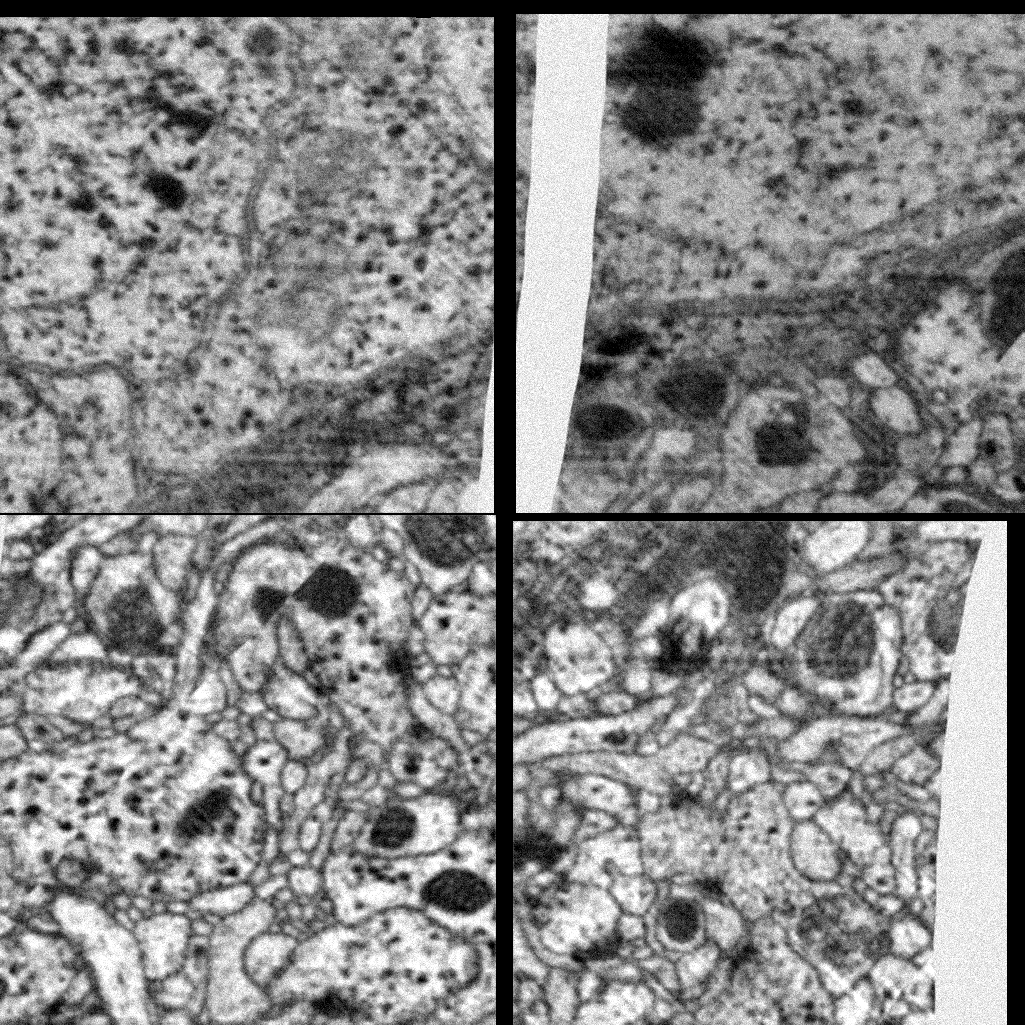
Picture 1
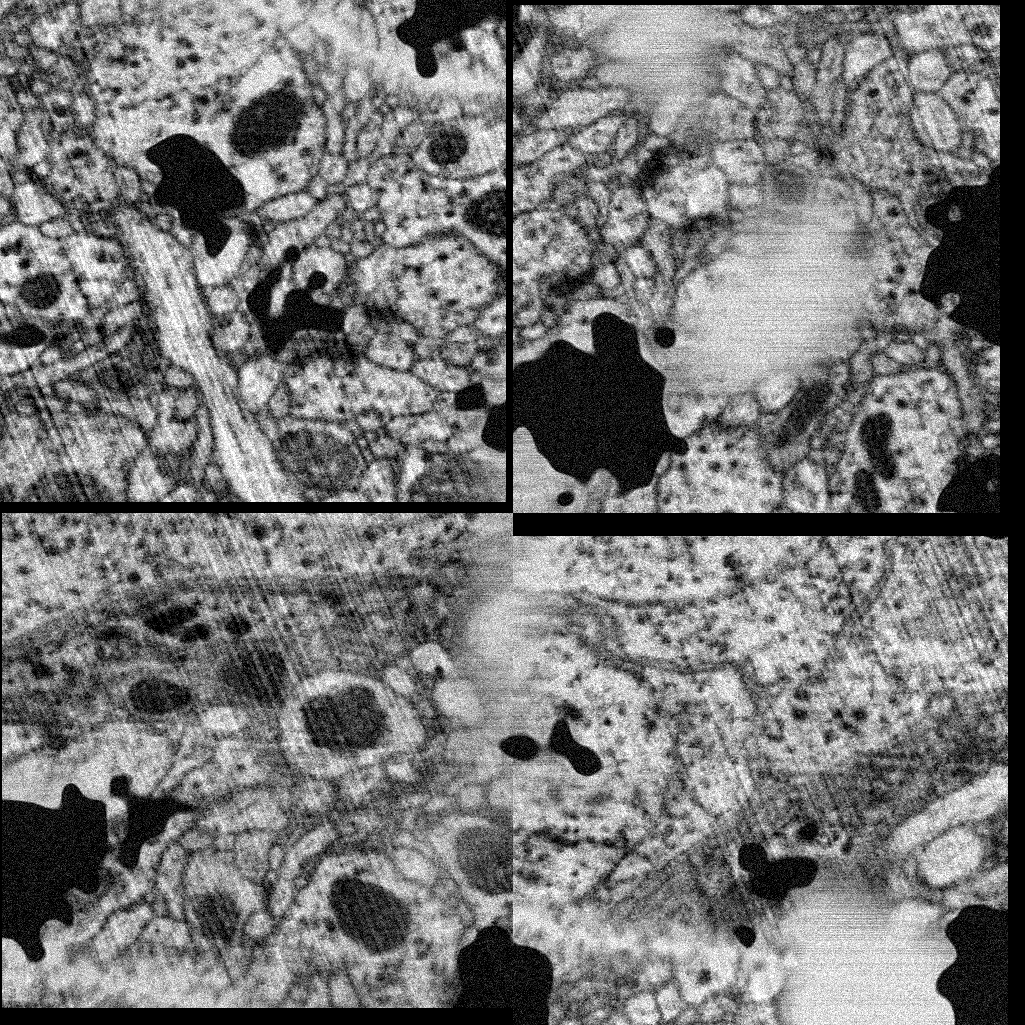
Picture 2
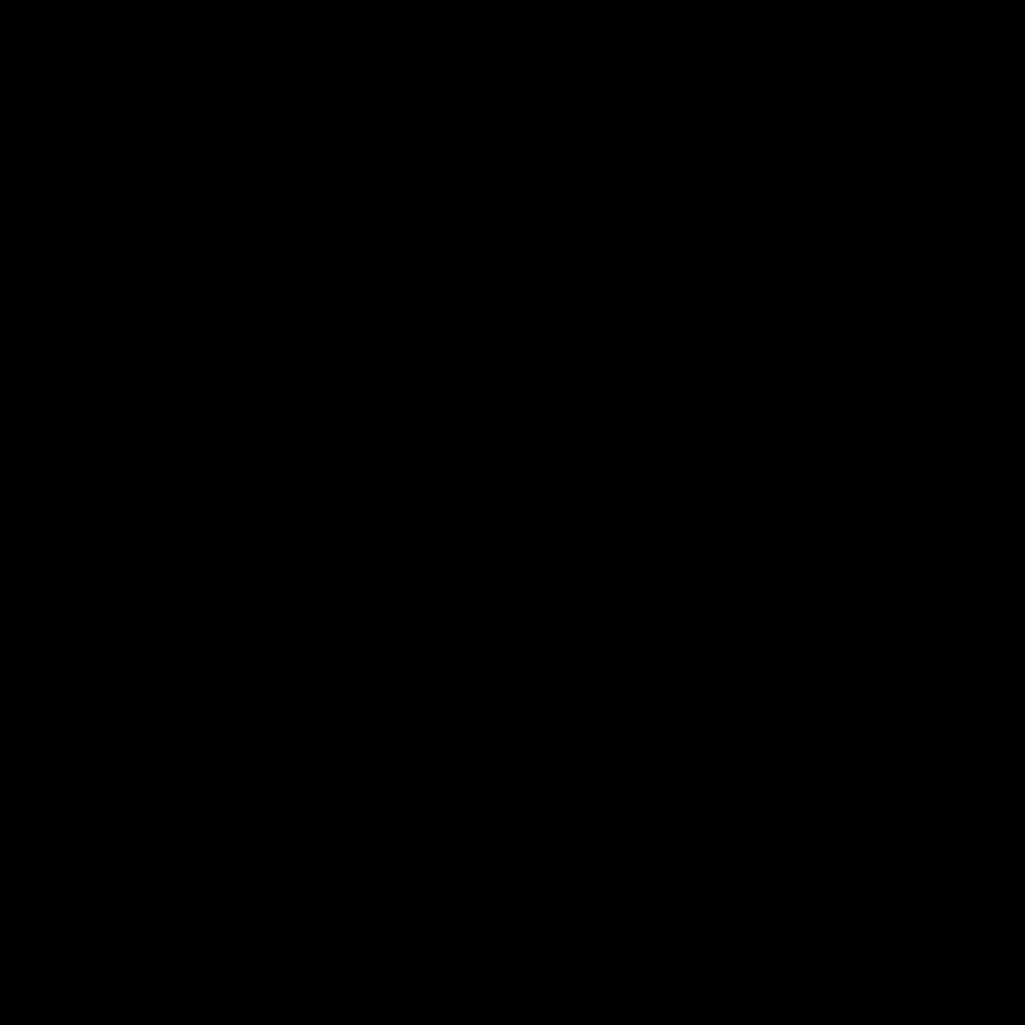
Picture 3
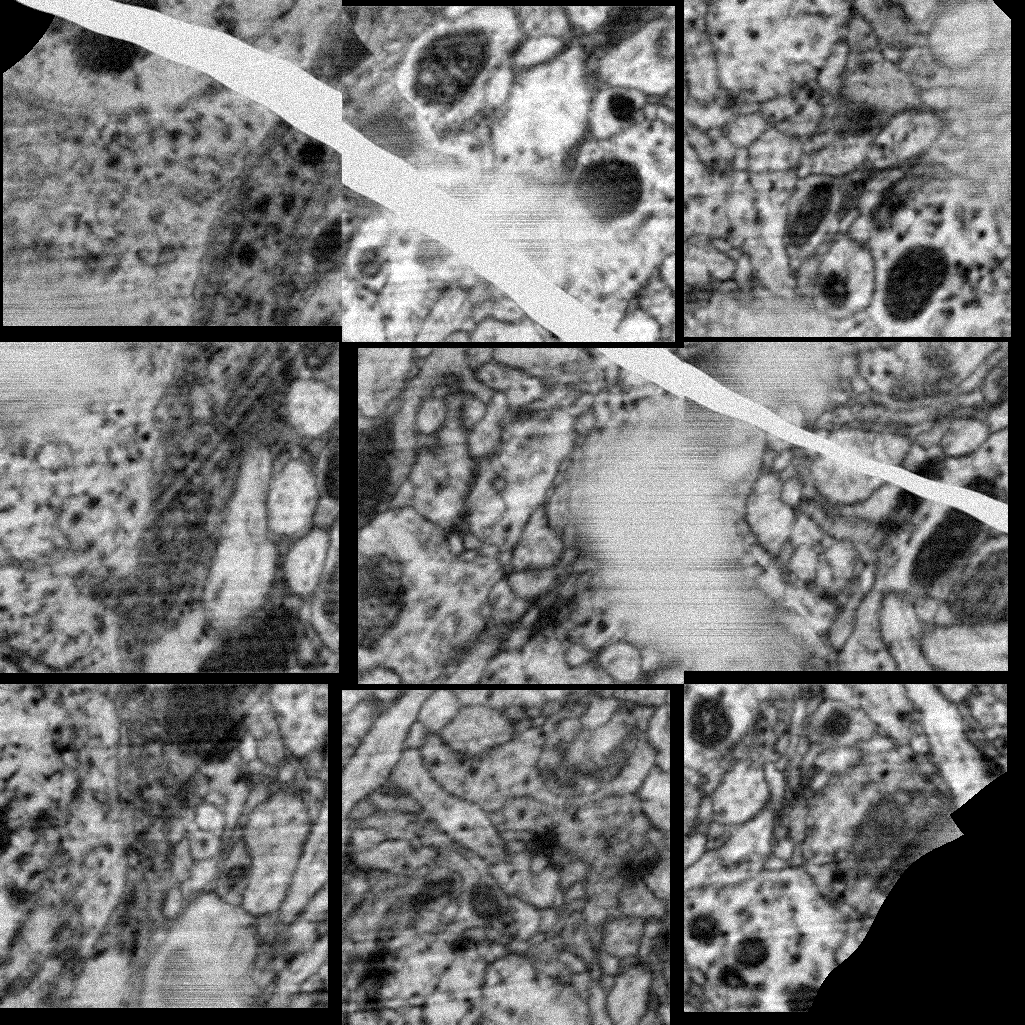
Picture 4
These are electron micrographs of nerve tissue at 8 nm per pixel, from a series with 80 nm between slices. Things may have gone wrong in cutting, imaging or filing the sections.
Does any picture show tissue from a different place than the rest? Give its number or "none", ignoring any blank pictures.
none

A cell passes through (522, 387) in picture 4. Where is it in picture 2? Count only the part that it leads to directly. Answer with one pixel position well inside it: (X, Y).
(170, 871)

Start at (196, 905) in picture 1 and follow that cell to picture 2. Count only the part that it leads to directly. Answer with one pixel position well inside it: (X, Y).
(284, 210)

